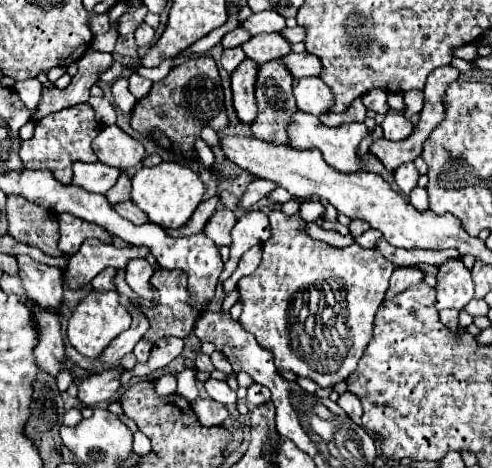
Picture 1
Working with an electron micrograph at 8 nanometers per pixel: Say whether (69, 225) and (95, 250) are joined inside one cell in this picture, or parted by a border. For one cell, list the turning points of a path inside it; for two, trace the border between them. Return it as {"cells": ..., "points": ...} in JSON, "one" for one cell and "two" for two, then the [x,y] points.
{"cells":"two","points":[[69,256],[75,255],[79,251],[79,248],[84,244],[84,241],[89,240],[89,238],[96,238],[100,241],[112,244]]}

